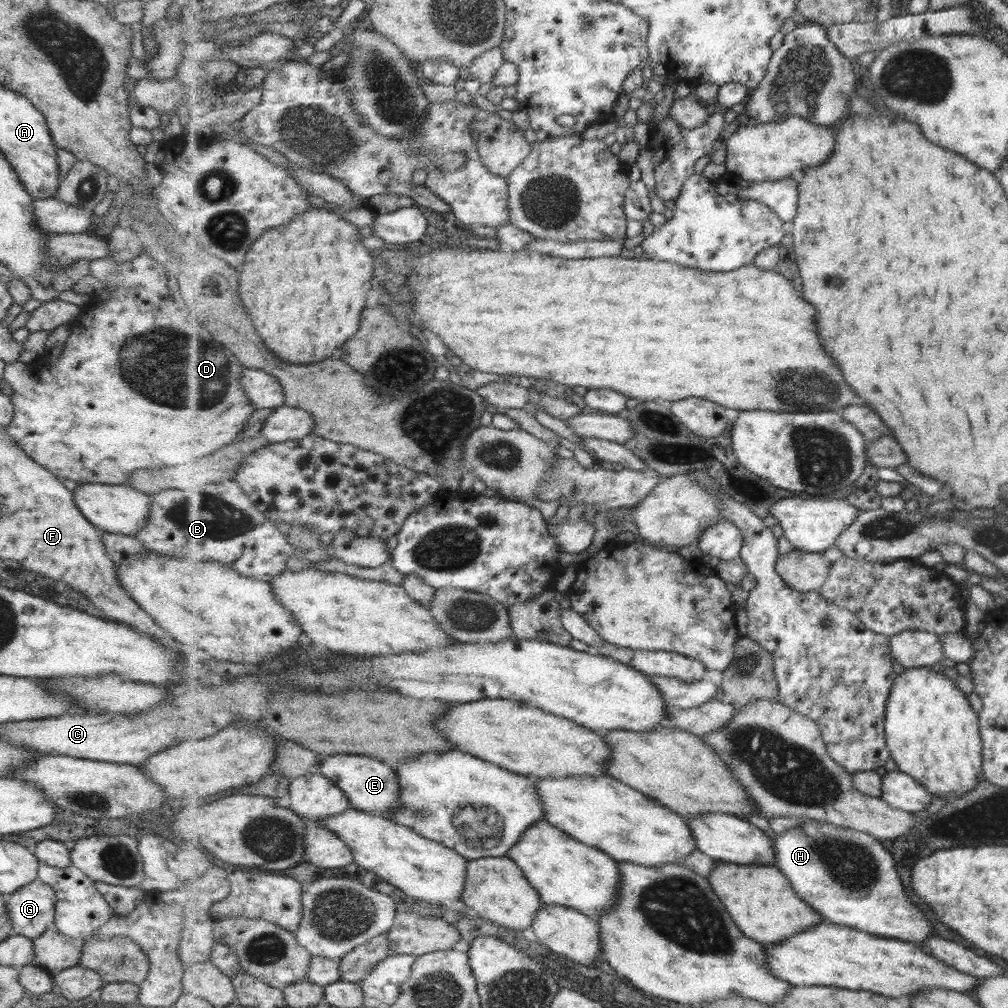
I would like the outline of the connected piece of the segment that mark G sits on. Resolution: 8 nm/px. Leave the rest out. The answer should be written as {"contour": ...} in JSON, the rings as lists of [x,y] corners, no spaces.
{"contour":[[[35,878],[6,896],[6,913],[14,934],[34,939],[54,922],[53,889]]]}

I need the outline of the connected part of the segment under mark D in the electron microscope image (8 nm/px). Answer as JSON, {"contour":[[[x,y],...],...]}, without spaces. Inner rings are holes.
{"contour":[[[143,252],[124,262],[115,262],[110,254],[105,258],[89,260],[86,263],[86,270],[89,274],[88,280],[95,286],[95,293],[101,292],[108,286],[112,291],[108,294],[107,300],[97,302],[91,310],[79,314],[77,324],[70,328],[70,333],[64,340],[61,354],[58,354],[50,364],[41,364],[41,368],[36,373],[30,371],[29,367],[27,368],[25,363],[20,361],[4,363],[2,378],[10,386],[11,395],[8,397],[13,407],[13,416],[4,429],[16,445],[35,464],[51,471],[59,481],[65,479],[76,483],[118,485],[126,482],[127,474],[131,471],[170,467],[191,460],[200,460],[239,440],[245,422],[257,409],[240,383],[242,370],[246,369],[246,366],[206,329],[199,318],[194,319],[190,312],[185,312],[186,307],[180,298],[176,278]]]}

